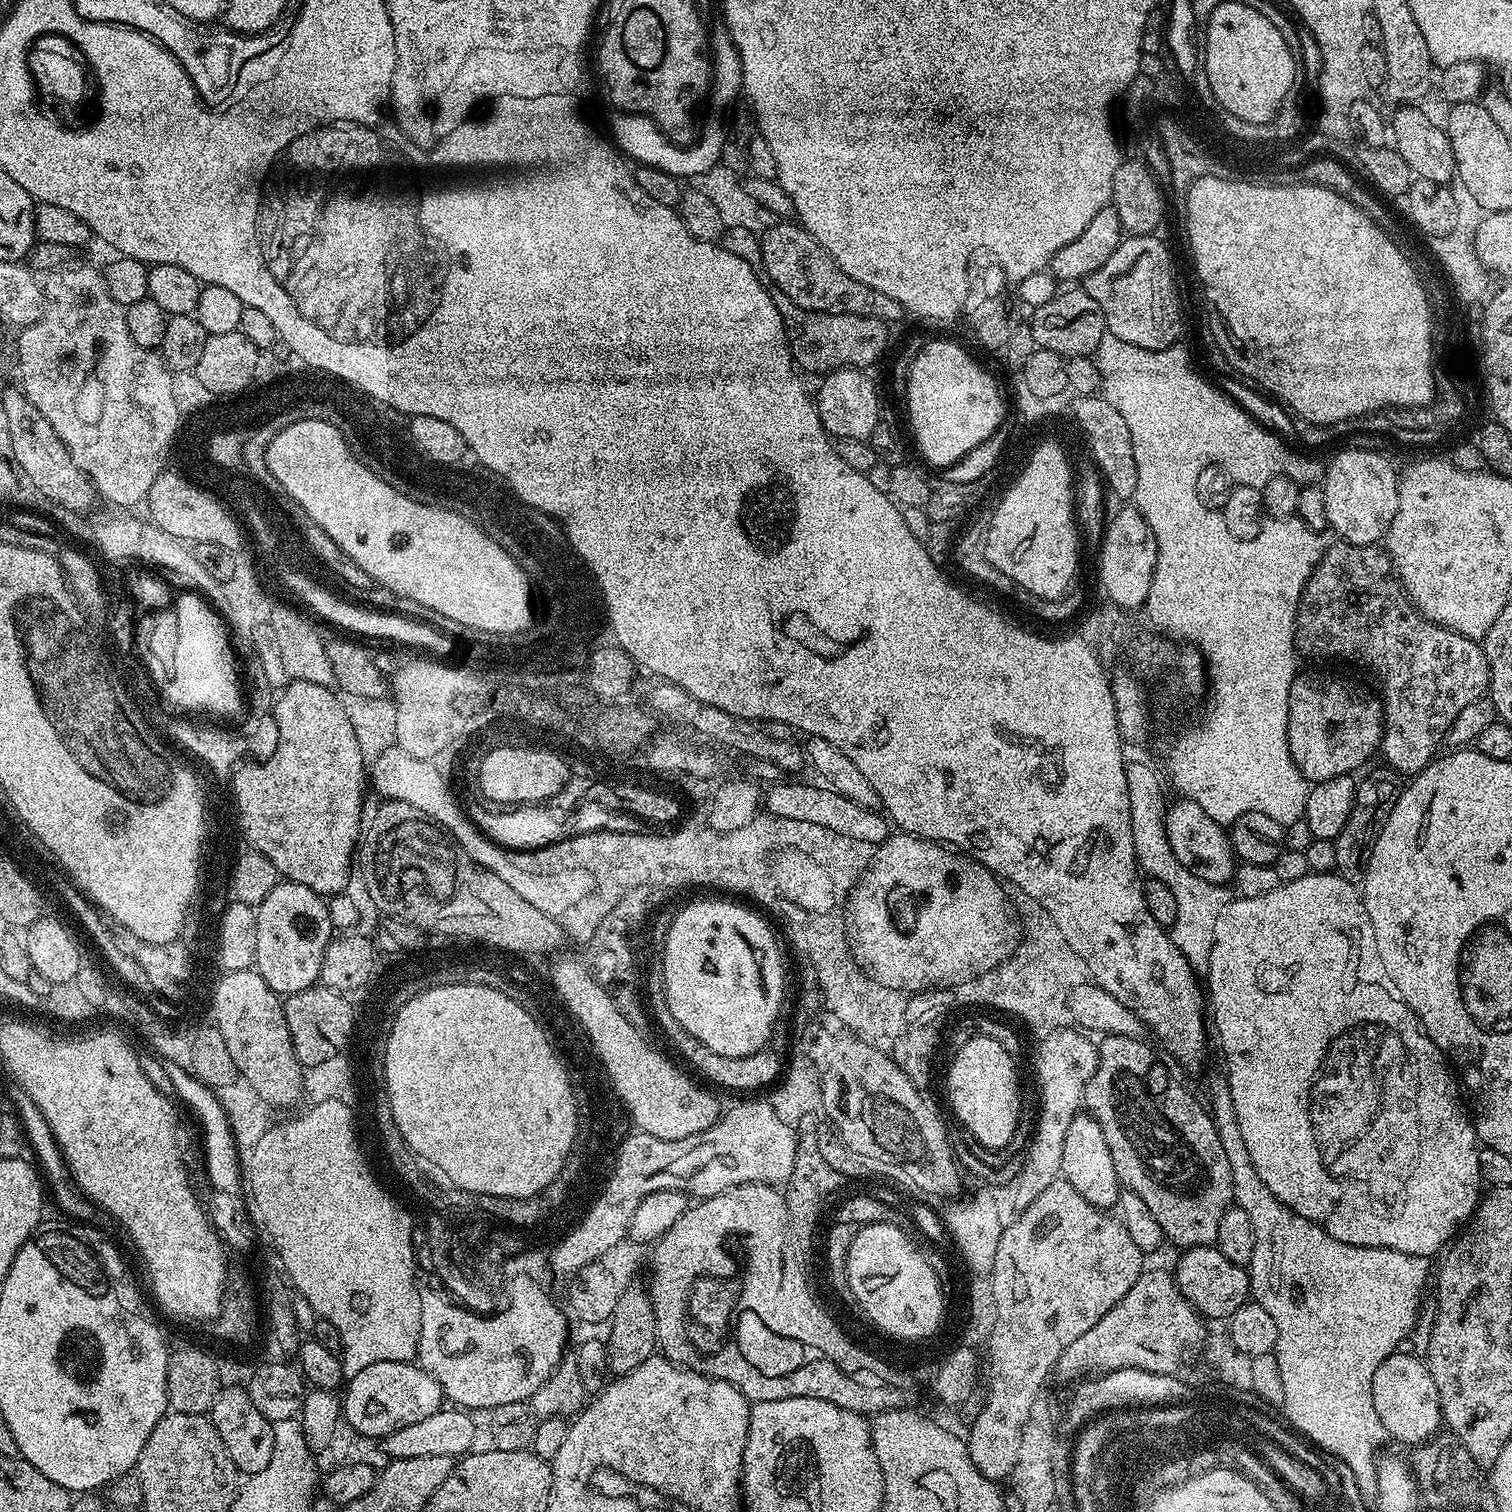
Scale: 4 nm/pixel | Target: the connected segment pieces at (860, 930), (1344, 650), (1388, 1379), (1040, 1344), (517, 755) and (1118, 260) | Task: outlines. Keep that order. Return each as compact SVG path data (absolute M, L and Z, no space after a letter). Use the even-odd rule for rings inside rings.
M899 830L892 854L884 857L874 871L864 873L857 880L857 890L855 896L851 898L851 914L853 921L850 934L853 944L856 944L856 953L863 957L867 974L870 974L870 978L876 978L882 986L892 987L905 994L917 994L928 984L936 984L938 981L952 982L957 986L967 985L968 980L985 976L990 969L997 968L1003 960L1007 960L1016 951L1022 939L1022 924L1017 913L1010 910L1010 905L1007 904L1005 896L1001 894L1000 888L992 884L992 875L984 872L977 860L935 840L924 840L920 836L911 836L910 833Z
M1345 542L1335 543L1329 543L1325 547L1323 558L1316 563L1316 569L1312 572L1312 577L1308 579L1304 587L1304 593L1296 611L1296 627L1294 629L1296 647L1303 655L1305 652L1306 655L1317 656L1320 660L1349 660L1352 664L1365 664L1370 671L1376 672L1376 684L1380 687L1378 699L1384 706L1384 733L1380 739L1379 755L1381 757L1384 755L1383 763L1398 773L1415 774L1421 772L1427 764L1432 763L1436 759L1441 751L1450 726L1454 726L1454 718L1458 718L1460 711L1469 702L1479 700L1487 693L1490 670L1486 662L1486 654L1477 641L1466 638L1457 632L1451 632L1449 628L1444 628L1440 624L1435 624L1432 620L1426 619L1413 606L1407 592L1404 590L1403 584L1400 583L1400 577L1396 575L1396 570L1392 567L1392 560L1388 557L1387 551L1383 547L1376 544L1352 545Z
M1405 1350L1391 1352L1374 1370L1372 1397L1374 1410L1378 1410L1378 1418L1382 1422L1385 1433L1392 1436L1400 1444L1415 1446L1432 1439L1442 1428L1440 1403L1438 1402L1438 1386L1434 1386L1434 1378L1430 1378L1430 1370L1423 1359L1411 1356Z
M1061 1178L1050 1182L1050 1186L1046 1186L1046 1190L1042 1190L1042 1194L1038 1194L1038 1198L1034 1198L1034 1202L1030 1202L1030 1206L1026 1206L999 1235L992 1253L992 1286L997 1317L994 1318L992 1334L986 1343L986 1350L988 1350L988 1401L985 1402L984 1409L979 1409L976 1412L977 1421L966 1432L970 1458L974 1462L974 1466L978 1466L978 1470L990 1481L1001 1482L1000 1480L1002 1480L1004 1482L1009 1479L1017 1461L1018 1450L1021 1449L1022 1442L1026 1438L1024 1427L1027 1426L1028 1419L1032 1416L1032 1407L1035 1406L1036 1399L1040 1396L1040 1387L1043 1386L1044 1379L1050 1376L1055 1369L1058 1358L1062 1358L1062 1350L1066 1350L1066 1346L1071 1346L1076 1339L1082 1338L1082 1334L1086 1334L1086 1330L1090 1330L1090 1326L1094 1326L1102 1318L1106 1318L1106 1314L1110 1314L1110 1310L1114 1310L1114 1306L1118 1306L1118 1302L1122 1302L1122 1298L1126 1298L1130 1286L1134 1286L1134 1282L1138 1282L1141 1272L1145 1271L1145 1253L1140 1252L1138 1246L1130 1240L1122 1220L1115 1215L1113 1217L1108 1215L1112 1214L1086 1202L1086 1198L1082 1198L1082 1194L1078 1194L1078 1190L1074 1190L1074 1186L1070 1186L1070 1182Z
M543 747L536 752L495 752L488 755L488 764L478 775L479 795L485 800L493 800L494 803L512 803L515 806L548 802L559 797L556 795L563 790L564 774L568 771L562 758Z
M1125 235L1118 250L1110 254L1103 266L1098 266L1094 274L1083 281L1083 291L1098 302L1098 310L1104 315L1104 326L1107 335L1122 338L1122 342L1130 342L1130 346L1138 346L1146 350L1162 350L1171 348L1181 339L1184 332L1184 308L1180 305L1180 288L1176 285L1176 268L1172 265L1172 256L1168 248L1159 240L1159 235L1147 236Z

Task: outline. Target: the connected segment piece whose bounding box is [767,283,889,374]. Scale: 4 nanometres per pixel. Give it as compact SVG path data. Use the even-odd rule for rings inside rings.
M769 283L767 290L778 314L782 314L784 329L788 331L788 347L792 350L792 359L803 371L805 368L808 372L827 374L838 368L868 370L871 369L871 364L878 363L889 351L884 344L884 331L880 324L850 315L807 312L797 304L792 304L790 298L786 298L786 294L782 294L776 284Z

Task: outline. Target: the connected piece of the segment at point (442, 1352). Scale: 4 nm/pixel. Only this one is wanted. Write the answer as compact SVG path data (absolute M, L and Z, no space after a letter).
M510 1280L512 1312L490 1322L472 1320L472 1316L448 1308L448 1304L436 1300L428 1288L416 1289L422 1306L416 1360L439 1382L445 1397L457 1409L491 1410L506 1406L506 1402L531 1401L538 1386L542 1386L565 1359L569 1317L565 1309L560 1309L555 1299L540 1292L532 1280Z

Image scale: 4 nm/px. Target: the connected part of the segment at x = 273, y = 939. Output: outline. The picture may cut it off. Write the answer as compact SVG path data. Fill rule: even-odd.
M277 882L255 912L258 928L255 971L281 997L306 990L318 980L322 958L332 938L328 900L301 884Z

